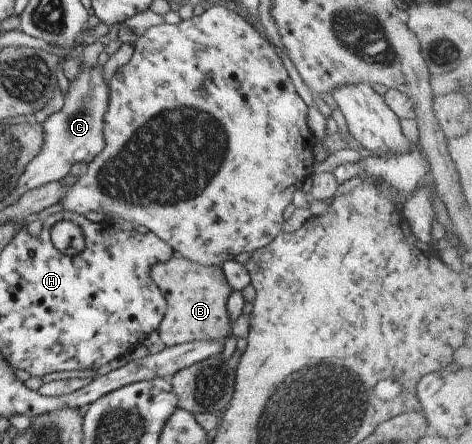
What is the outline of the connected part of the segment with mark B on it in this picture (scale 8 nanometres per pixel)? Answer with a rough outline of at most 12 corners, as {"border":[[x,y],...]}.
{"border":[[174,253],[152,265],[165,348],[224,342],[232,289],[220,266]]}

